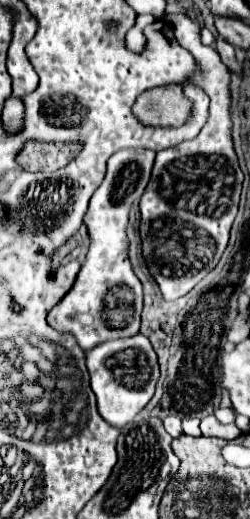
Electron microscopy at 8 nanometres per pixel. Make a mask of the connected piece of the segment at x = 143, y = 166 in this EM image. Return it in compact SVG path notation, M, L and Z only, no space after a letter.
M121 149L109 157L105 181L95 191L85 215L91 241L87 259L71 291L47 315L47 323L59 333L71 333L83 351L109 339L133 337L139 333L143 285L129 261L127 223L133 203L143 195L149 183L153 159L155 151L151 149Z

